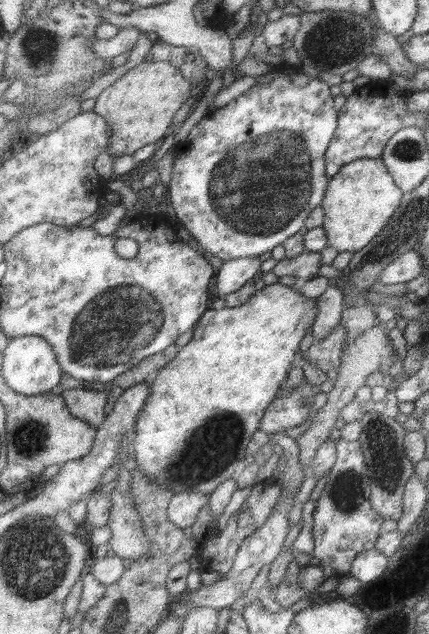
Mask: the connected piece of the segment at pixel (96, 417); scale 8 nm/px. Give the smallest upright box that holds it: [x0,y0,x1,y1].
[62,388,109,429]

